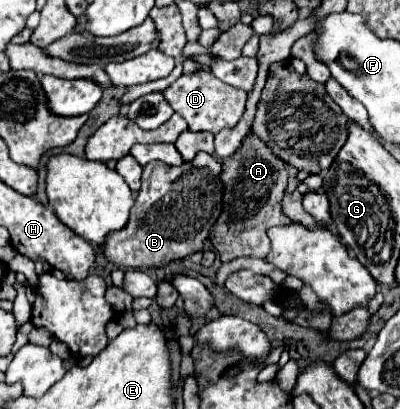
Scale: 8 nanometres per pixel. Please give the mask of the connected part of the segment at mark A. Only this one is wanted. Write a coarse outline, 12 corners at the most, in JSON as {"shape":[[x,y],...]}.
{"shape":[[254,132],[222,160],[220,260],[266,258],[286,162]]}

